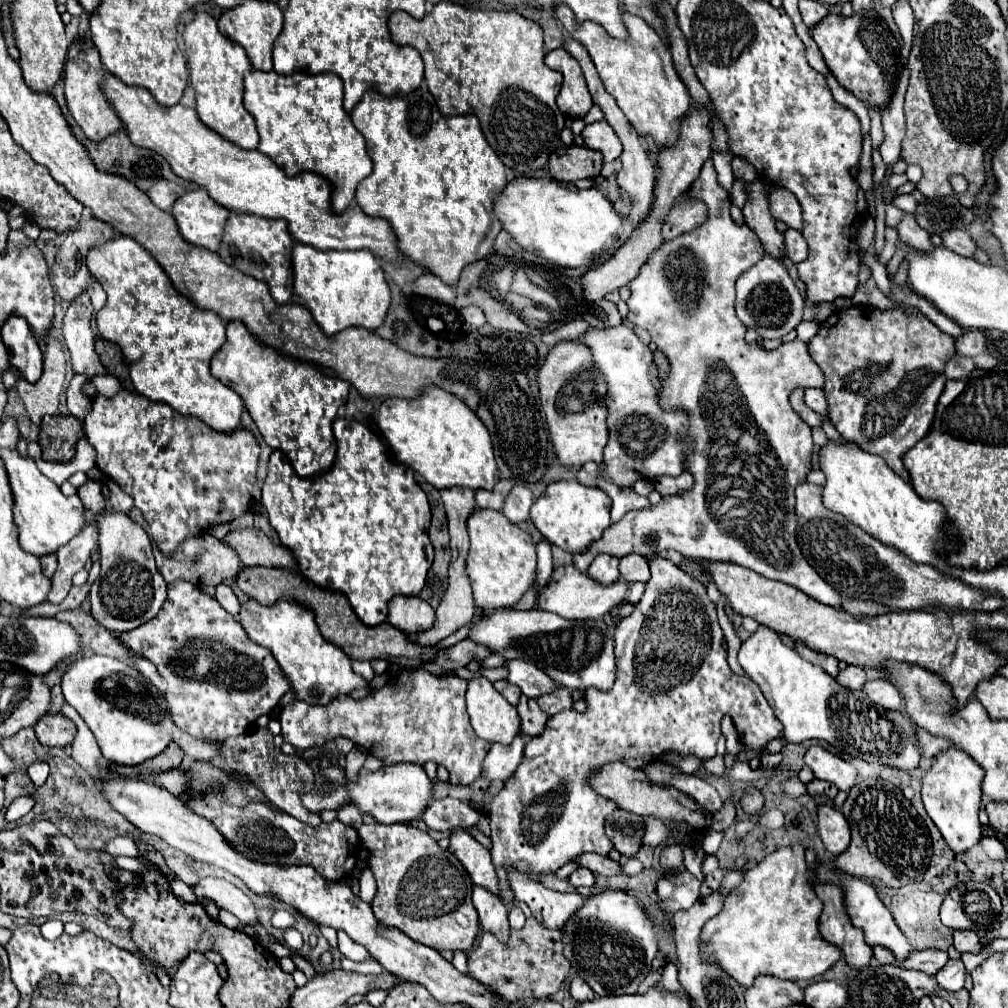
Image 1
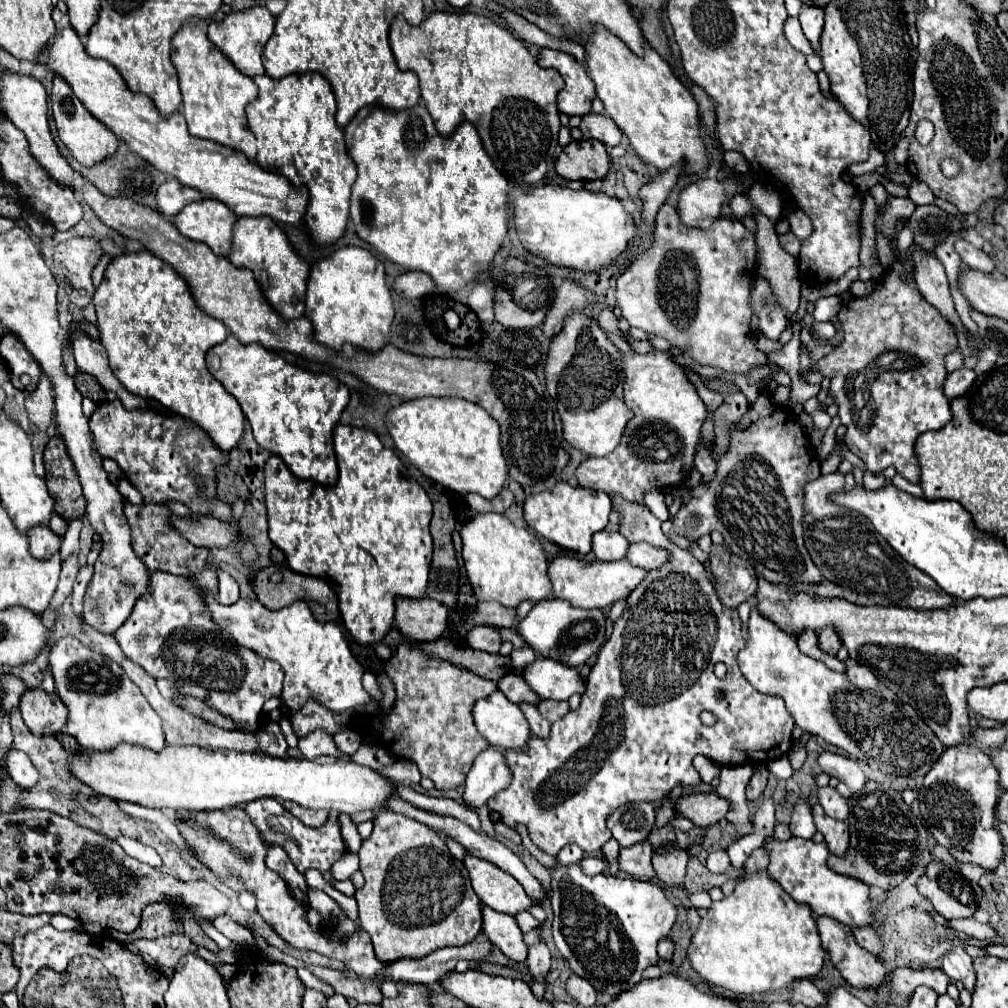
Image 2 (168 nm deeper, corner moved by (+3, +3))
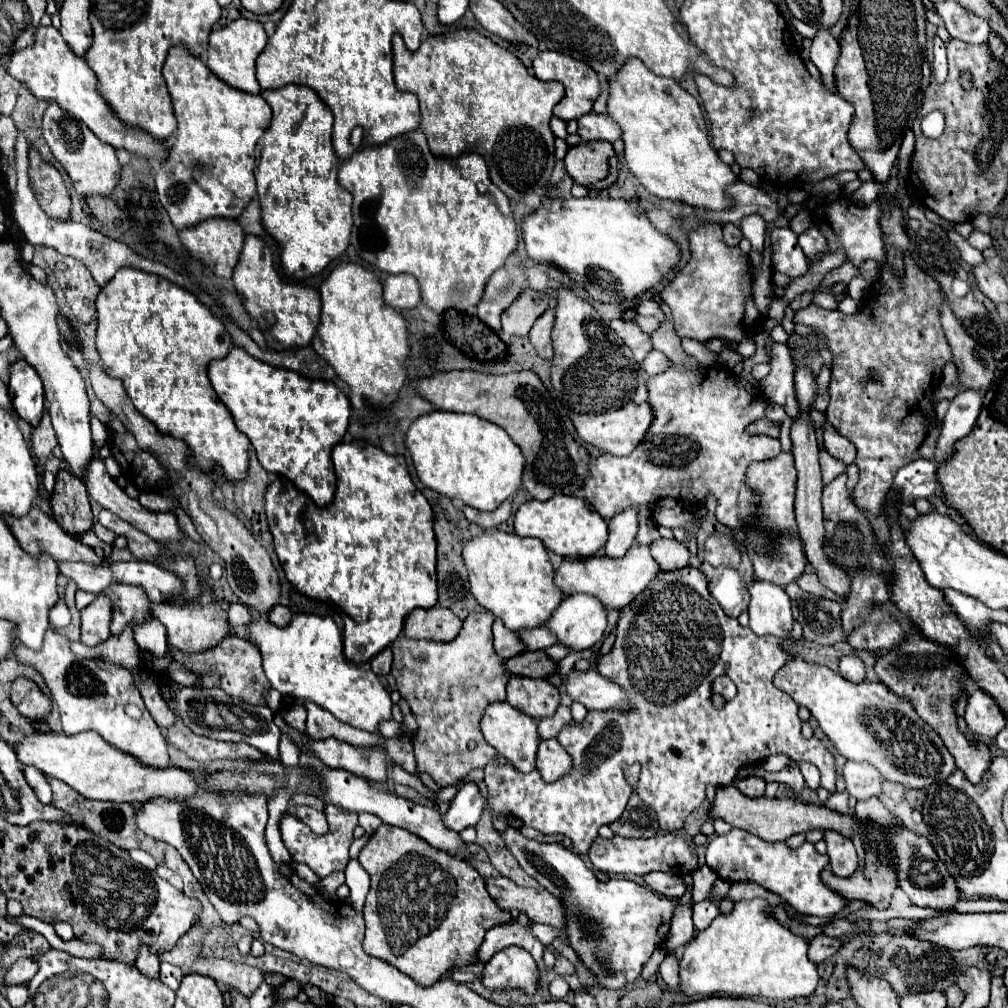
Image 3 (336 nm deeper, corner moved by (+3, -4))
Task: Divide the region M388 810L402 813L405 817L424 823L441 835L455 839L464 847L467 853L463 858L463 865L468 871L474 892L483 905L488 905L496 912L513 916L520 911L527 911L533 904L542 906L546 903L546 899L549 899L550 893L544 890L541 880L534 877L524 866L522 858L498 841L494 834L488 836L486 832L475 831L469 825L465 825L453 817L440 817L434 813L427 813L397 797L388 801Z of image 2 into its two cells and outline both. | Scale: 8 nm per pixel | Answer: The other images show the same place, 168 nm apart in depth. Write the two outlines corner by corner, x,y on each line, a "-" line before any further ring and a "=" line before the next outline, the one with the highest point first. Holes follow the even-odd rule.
397,797
391,798
388,801
388,810
395,811
395,813
402,813
405,817
415,819
415,821
418,821
419,823
424,823
424,825
435,829
436,832
441,833
441,835
455,839
455,841
464,847
470,855
478,857
479,859
485,859
497,867
500,867
500,869
504,870
505,873
509,873
512,877
516,878
516,881
520,882
520,885
524,888
524,892
533,900
533,904
542,906
546,903
546,899
549,899
550,893
544,890
541,880
534,877
534,875
528,871
528,868
524,866
522,858
515,855
515,853
508,849
506,845
503,845
503,843
498,841
494,834
488,836
486,832
475,831
475,829
471,829
469,825
465,825
465,823
458,821
457,819
453,819
453,817
440,817
434,813
427,813
426,811
414,807
414,805
411,805
=
466,853
463,859
474,892
483,905
510,916
527,911
533,905
533,900
524,892
520,882
500,867
470,853

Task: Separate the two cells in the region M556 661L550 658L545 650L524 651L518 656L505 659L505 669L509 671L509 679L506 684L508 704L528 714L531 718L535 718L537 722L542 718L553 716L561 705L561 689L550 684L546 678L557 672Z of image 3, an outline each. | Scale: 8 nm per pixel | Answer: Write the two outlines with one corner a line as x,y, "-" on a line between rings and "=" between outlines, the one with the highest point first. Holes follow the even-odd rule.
545,650
524,651
518,656
505,659
505,669
509,671
509,675
548,678
557,672
556,661
=
509,675
506,684
508,704
535,718
537,722
553,716
560,707
560,691
560,688
550,684
546,678

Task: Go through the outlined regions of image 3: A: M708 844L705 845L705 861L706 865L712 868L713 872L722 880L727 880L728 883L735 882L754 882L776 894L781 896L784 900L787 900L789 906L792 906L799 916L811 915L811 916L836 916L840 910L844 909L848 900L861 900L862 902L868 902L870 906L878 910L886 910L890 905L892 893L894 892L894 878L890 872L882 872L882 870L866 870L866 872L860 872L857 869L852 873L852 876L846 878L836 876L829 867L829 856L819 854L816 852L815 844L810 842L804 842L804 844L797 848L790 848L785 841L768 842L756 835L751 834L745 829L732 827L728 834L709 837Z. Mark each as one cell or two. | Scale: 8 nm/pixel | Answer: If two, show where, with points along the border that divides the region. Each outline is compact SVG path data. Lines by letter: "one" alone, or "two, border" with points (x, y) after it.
A: two, border (828, 865), (819, 873), (819, 877), (824, 884), (846, 901)

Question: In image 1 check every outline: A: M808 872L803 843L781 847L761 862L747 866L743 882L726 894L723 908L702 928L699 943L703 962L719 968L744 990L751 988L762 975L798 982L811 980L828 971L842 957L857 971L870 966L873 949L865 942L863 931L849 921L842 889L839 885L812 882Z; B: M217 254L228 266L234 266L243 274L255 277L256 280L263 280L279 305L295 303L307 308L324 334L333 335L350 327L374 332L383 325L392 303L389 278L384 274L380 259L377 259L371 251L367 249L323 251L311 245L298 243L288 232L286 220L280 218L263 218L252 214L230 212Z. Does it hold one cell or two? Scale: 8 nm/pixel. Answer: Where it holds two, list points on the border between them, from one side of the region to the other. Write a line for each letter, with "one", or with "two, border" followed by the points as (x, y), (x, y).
A: two, border (813, 882), (812, 889), (821, 904), (817, 929), (842, 956)
B: two, border (294, 241), (291, 255), (293, 277), (292, 302)

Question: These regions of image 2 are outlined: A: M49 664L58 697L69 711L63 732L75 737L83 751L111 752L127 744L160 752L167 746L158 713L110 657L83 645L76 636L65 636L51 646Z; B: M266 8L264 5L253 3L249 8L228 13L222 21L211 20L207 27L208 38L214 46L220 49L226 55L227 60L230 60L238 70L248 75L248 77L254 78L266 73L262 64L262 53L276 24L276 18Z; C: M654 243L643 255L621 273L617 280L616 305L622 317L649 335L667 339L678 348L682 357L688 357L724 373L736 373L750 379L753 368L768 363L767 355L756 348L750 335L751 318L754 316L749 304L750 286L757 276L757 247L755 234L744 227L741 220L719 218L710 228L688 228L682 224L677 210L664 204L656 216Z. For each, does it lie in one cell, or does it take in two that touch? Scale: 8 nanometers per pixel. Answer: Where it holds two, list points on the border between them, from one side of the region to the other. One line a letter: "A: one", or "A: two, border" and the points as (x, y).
A: one
B: one
C: one

